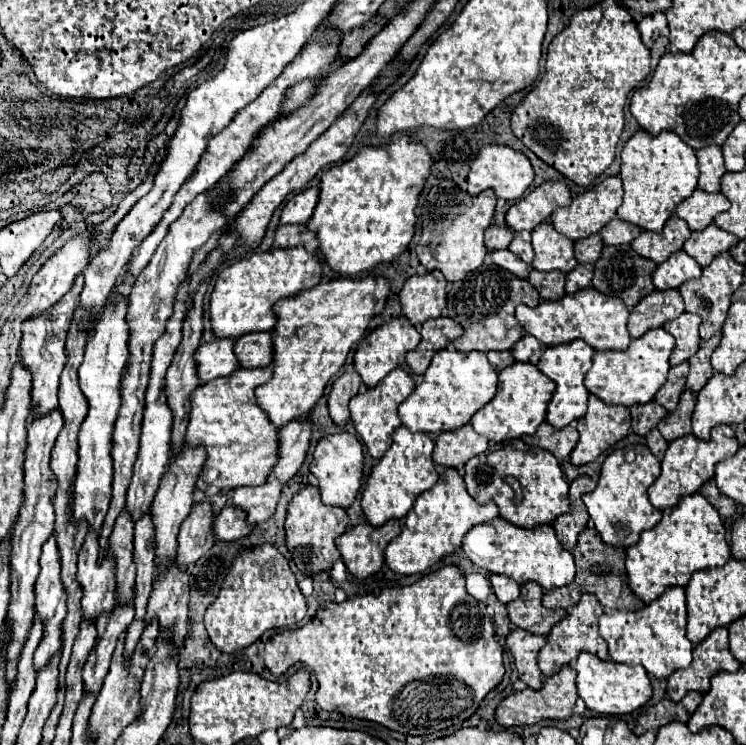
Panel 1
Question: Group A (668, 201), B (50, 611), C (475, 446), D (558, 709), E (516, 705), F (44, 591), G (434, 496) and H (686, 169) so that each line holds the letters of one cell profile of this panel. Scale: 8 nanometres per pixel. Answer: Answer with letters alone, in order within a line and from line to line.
A H
B F
C
D E
G

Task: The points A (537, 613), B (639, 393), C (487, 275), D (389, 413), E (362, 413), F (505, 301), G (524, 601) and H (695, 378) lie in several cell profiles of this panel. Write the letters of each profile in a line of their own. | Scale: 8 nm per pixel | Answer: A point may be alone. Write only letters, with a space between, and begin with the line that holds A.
A G
B
C F
D E
H

